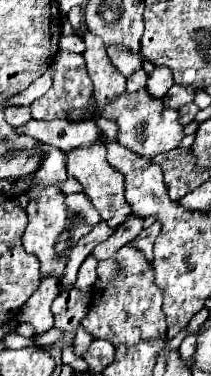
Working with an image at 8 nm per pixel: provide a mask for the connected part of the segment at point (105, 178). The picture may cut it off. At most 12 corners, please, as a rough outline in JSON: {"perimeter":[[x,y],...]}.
{"perimeter":[[105,146],[67,152],[67,174],[117,228],[129,218],[123,174]]}

